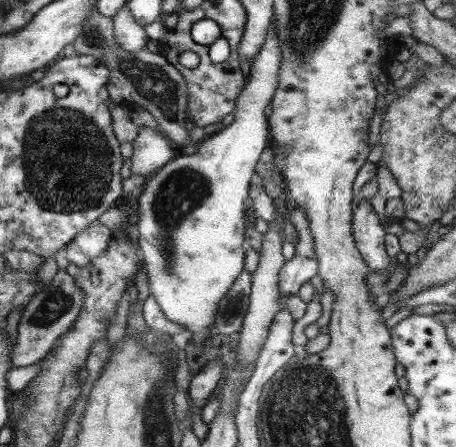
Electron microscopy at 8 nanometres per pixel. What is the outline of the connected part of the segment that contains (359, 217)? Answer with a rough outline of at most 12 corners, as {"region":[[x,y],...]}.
{"region":[[358,199],[353,235],[371,272],[384,270],[380,218],[369,199]]}

